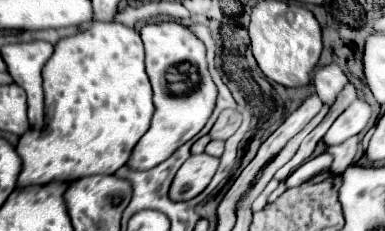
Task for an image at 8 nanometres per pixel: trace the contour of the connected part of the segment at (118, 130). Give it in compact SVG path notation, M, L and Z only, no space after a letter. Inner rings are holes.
M92 22L88 30L62 38L54 46L54 54L46 62L42 78L46 94L46 126L42 132L28 130L16 146L16 152L22 158L18 186L24 188L54 180L70 182L82 176L114 174L118 168L126 166L152 118L152 86L144 70L144 46L140 34L120 22Z

